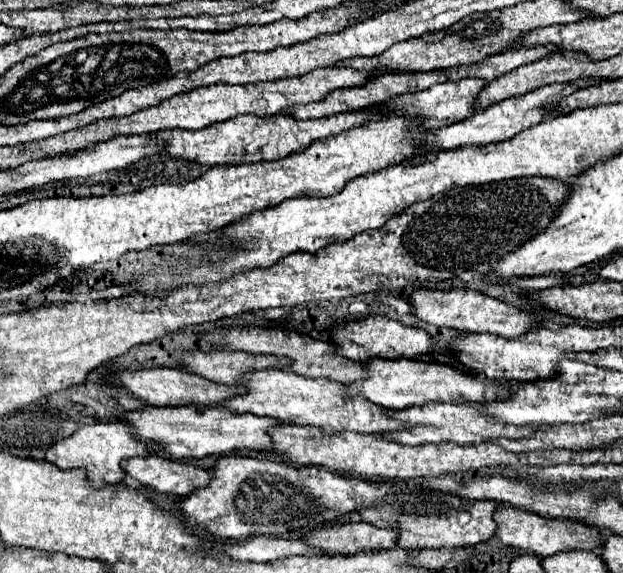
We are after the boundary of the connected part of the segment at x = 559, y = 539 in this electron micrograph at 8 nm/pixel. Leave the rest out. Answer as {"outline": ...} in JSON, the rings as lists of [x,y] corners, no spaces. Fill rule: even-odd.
{"outline":[[[505,505],[505,507],[499,507],[493,515],[495,523],[497,523],[497,531],[495,531],[495,539],[499,539],[503,545],[509,545],[509,547],[519,547],[523,551],[529,551],[529,553],[537,553],[541,557],[549,557],[549,555],[555,555],[555,553],[561,553],[561,551],[571,551],[571,549],[585,549],[585,551],[591,551],[595,549],[597,545],[601,545],[601,539],[599,539],[599,533],[589,527],[589,525],[583,525],[579,521],[569,521],[569,519],[545,519],[537,513],[531,513],[531,511],[525,511],[525,509],[517,509],[517,507],[511,507],[511,505]]]}

